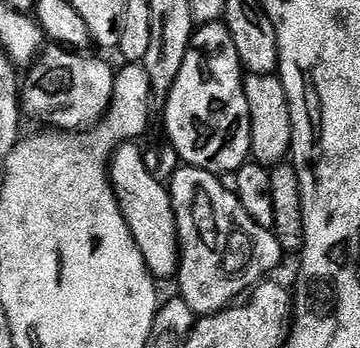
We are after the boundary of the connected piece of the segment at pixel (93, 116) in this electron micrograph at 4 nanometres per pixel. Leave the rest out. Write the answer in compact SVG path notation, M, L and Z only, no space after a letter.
M55 43L42 47L33 63L28 65L29 77L26 80L24 77L19 92L22 113L57 130L76 131L94 125L113 100L115 72L105 68L103 61L85 55L89 54L78 54Z

